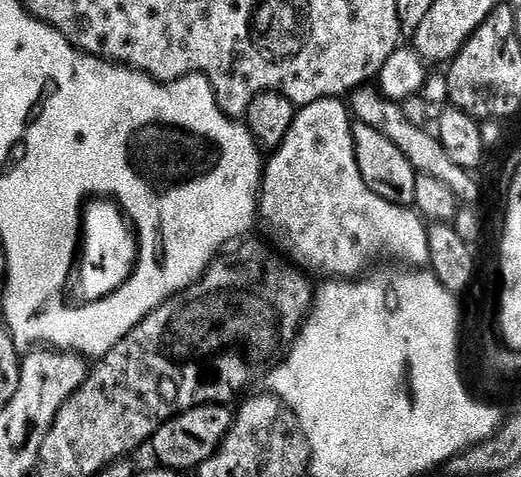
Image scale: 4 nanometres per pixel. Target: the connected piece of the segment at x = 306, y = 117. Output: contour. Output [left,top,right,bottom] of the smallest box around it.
[258,98,428,280]

